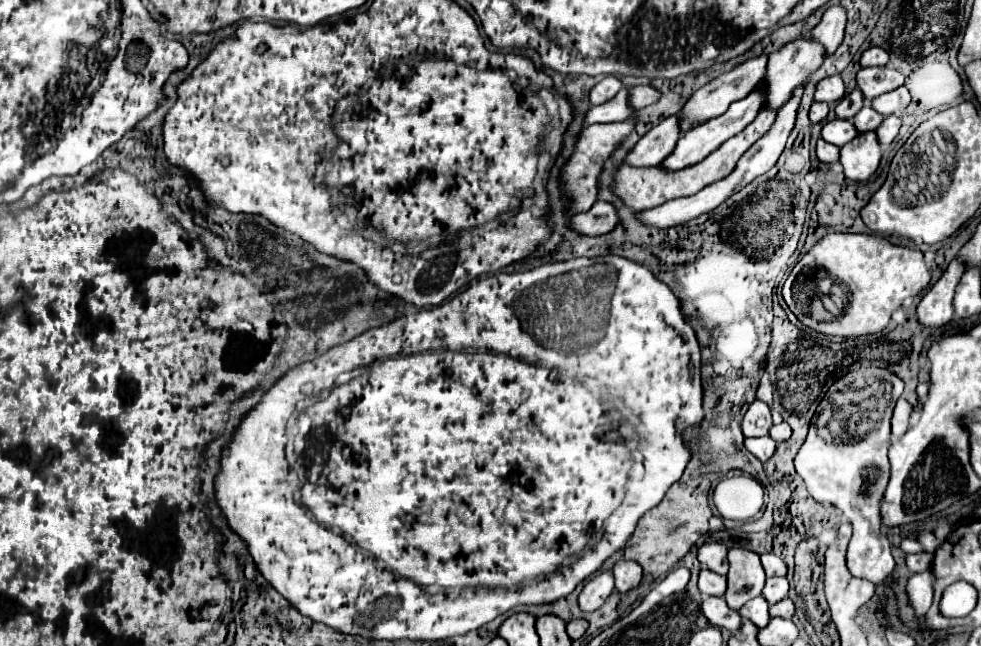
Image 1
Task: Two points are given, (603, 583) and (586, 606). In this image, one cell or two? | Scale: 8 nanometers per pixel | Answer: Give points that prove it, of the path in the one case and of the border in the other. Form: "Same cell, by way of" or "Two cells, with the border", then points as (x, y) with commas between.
Same cell, by way of (593, 599)

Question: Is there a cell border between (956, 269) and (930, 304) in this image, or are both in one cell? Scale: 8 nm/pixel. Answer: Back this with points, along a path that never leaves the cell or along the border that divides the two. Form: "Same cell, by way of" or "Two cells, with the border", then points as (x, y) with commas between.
Same cell, by way of (929, 302)

